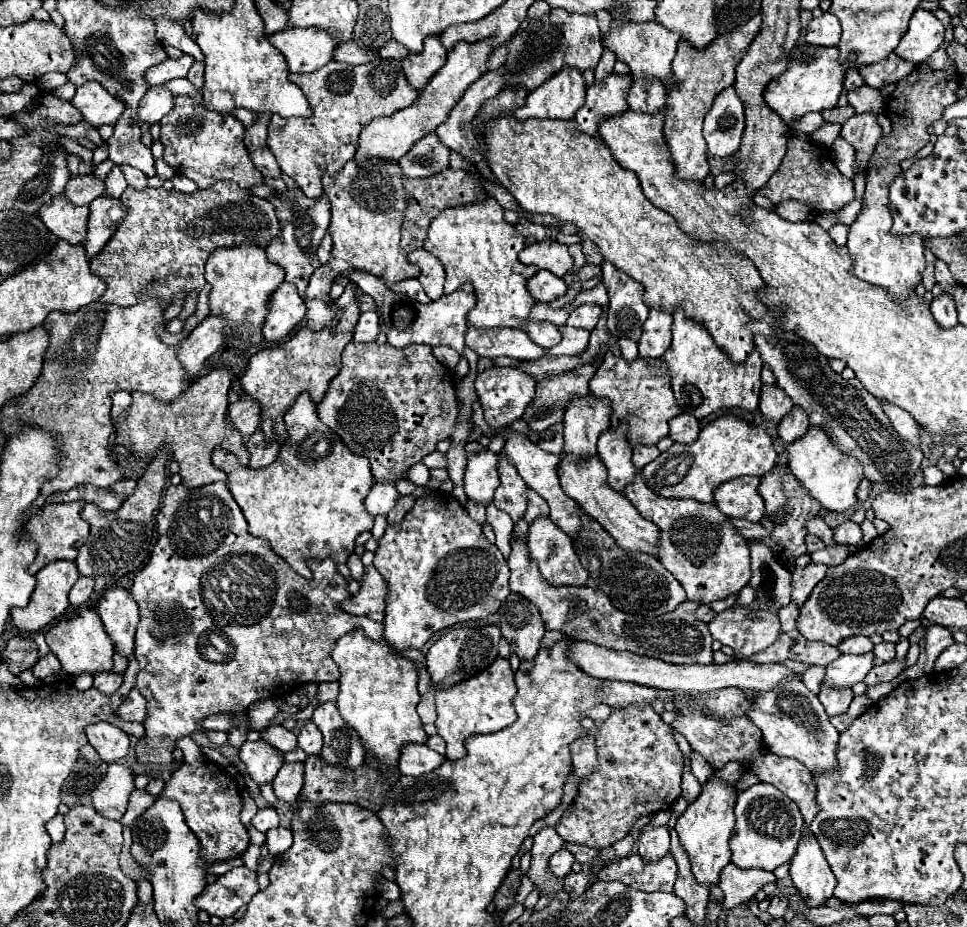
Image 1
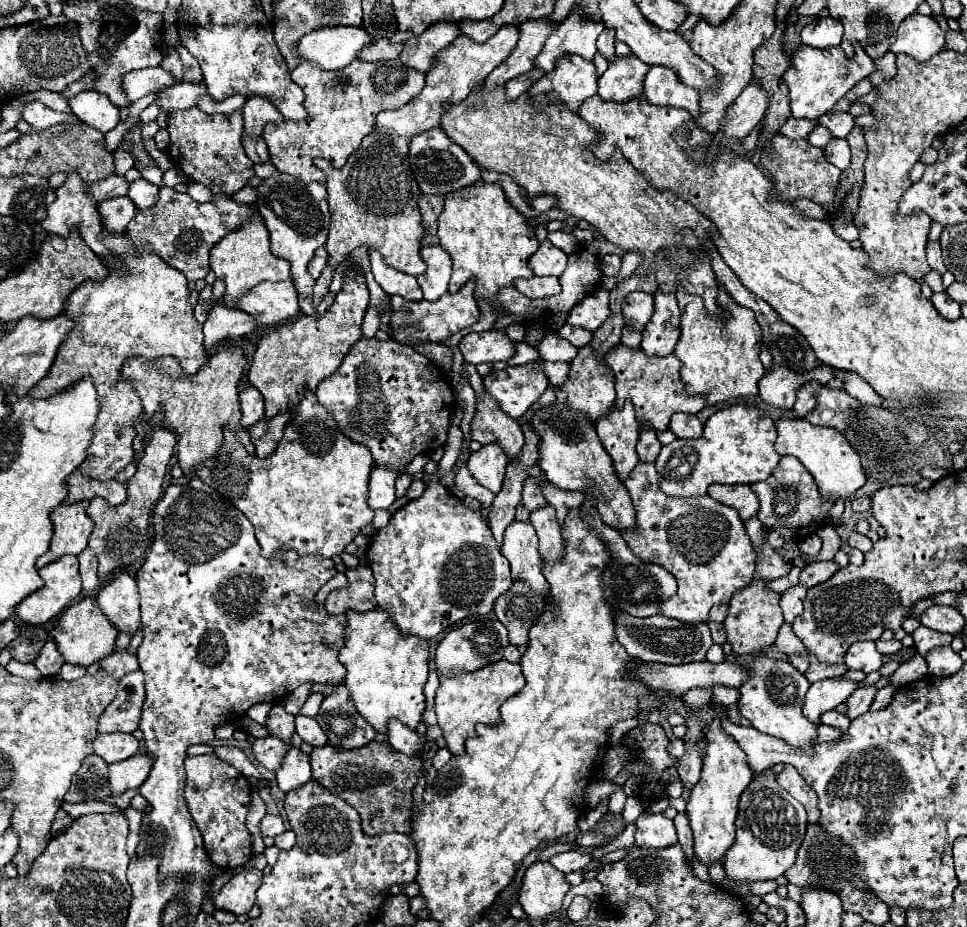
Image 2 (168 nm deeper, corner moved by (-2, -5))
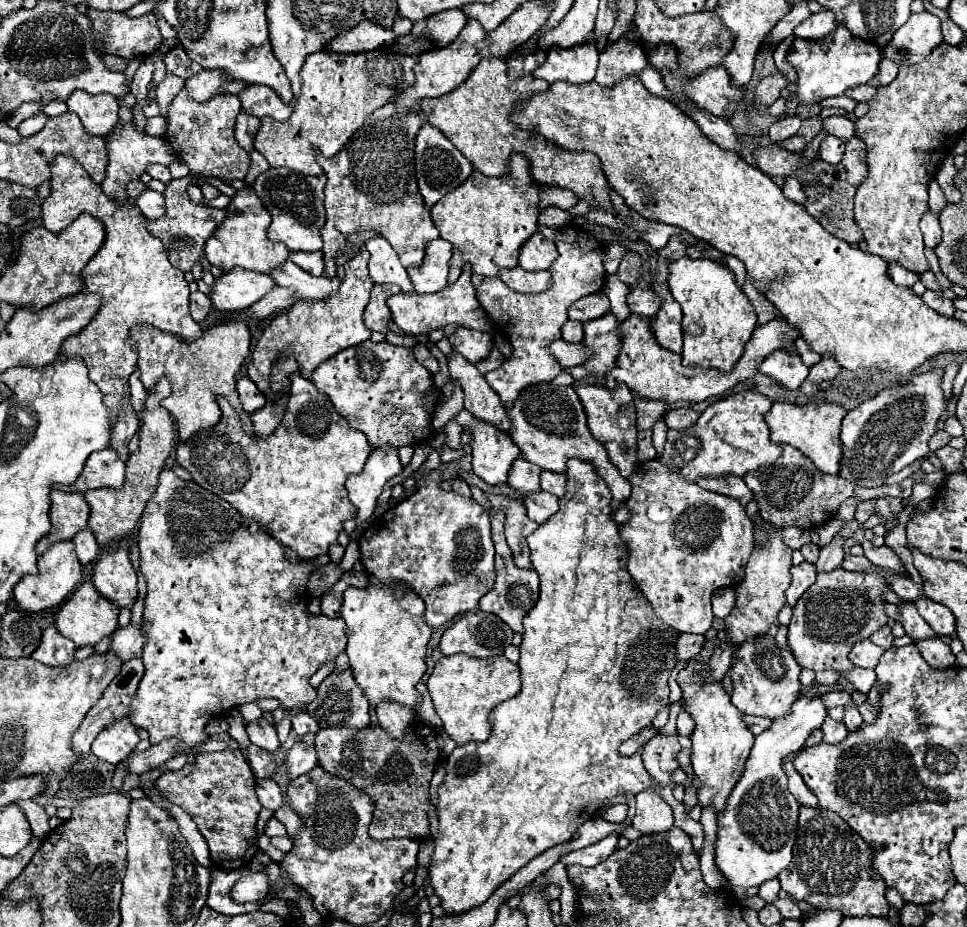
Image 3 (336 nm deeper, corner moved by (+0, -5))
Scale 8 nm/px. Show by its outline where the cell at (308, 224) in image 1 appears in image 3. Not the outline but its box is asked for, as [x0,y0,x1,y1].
[252,167,326,251]

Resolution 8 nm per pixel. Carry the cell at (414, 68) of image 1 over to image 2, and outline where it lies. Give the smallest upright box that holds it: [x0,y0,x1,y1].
[400,23,460,71]

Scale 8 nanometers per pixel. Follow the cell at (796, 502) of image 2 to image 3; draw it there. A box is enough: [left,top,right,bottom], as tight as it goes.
[744,445,856,529]

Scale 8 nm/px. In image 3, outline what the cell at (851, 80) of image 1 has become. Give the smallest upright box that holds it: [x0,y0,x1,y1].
[844,85,876,101]

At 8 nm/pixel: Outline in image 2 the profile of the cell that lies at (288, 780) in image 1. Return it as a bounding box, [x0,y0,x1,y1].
[276,741,312,793]

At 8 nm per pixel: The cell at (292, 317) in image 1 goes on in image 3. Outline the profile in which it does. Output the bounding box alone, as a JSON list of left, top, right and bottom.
[210,267,276,313]

